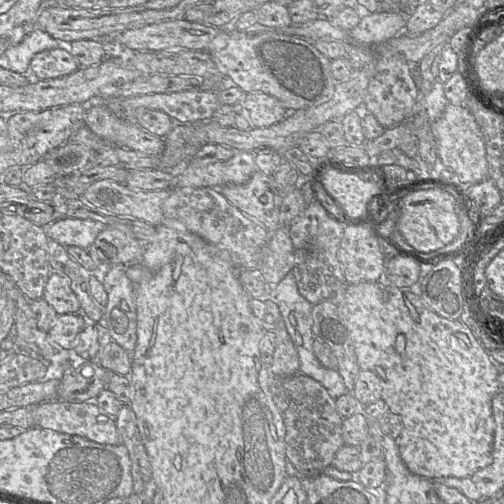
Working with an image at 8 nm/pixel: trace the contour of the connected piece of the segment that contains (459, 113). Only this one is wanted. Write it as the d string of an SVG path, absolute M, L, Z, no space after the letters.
M448 104L442 115L431 122L431 131L440 161L458 175L461 185L473 185L489 178L484 138L474 116L465 105Z

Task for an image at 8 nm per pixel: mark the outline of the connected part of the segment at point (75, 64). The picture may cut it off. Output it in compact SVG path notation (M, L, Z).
M65 49L44 50L34 55L29 68L39 80L69 75L80 68L78 60Z

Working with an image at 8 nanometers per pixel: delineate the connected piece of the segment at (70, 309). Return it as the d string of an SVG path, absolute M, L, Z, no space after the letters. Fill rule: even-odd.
M51 272L43 299L46 300L58 315L81 312L80 302L71 289L67 278L58 272Z

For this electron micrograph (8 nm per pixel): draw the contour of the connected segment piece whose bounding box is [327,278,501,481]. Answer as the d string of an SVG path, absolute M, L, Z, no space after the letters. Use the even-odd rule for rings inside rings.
M383 278L375 282L359 284L346 284L345 281L341 291L333 299L327 300L333 300L338 307L349 330L360 369L372 371L378 376L382 387L382 400L391 412L401 418L403 429L398 439L398 446L401 459L408 470L419 477L431 481L441 481L446 477L471 478L478 470L487 467L492 462L496 426L492 411L492 400L498 387L498 375L501 368L494 363L472 331L460 319L453 320L438 315L427 305L422 296L413 293L409 288L398 288L387 283Z

